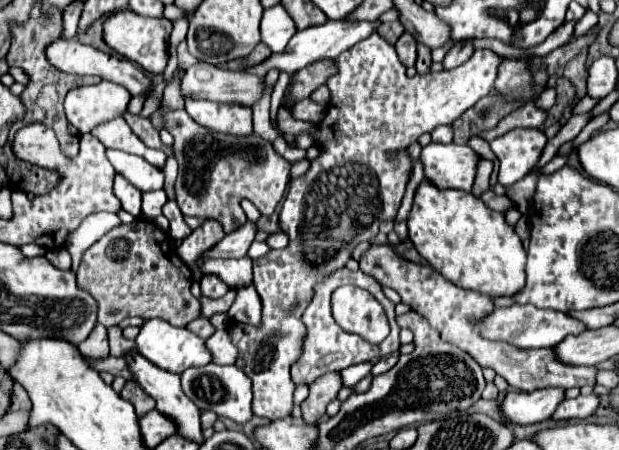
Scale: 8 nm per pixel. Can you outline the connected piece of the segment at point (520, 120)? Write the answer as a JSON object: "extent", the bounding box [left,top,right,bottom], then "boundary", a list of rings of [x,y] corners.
{"extent":[480,103,546,141],"boundary":[[[526,103],[524,107],[520,107],[520,109],[516,109],[514,113],[506,115],[506,117],[498,123],[496,129],[492,129],[492,131],[482,131],[480,137],[492,141],[494,137],[500,137],[500,133],[508,133],[508,131],[514,129],[514,127],[540,127],[540,125],[544,123],[544,119],[546,119],[546,111],[534,107],[534,103]]]}

